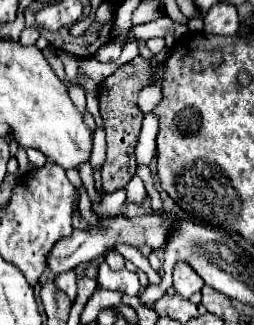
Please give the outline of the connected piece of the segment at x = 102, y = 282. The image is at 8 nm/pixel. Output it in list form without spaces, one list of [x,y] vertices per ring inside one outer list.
[[[106,263],[100,265],[96,281],[102,289],[120,291],[120,293],[126,293],[126,295],[138,295],[138,291],[140,291],[140,283],[138,283],[136,273],[130,273],[126,269],[110,271],[110,267]]]

